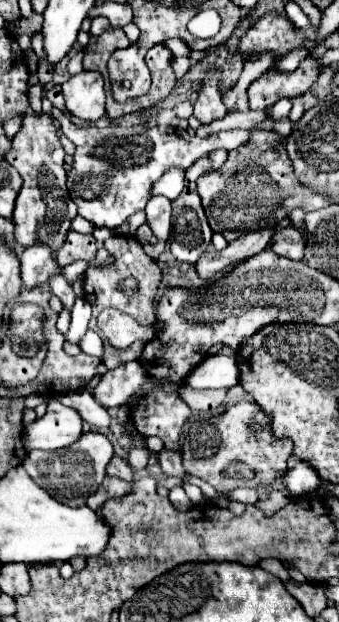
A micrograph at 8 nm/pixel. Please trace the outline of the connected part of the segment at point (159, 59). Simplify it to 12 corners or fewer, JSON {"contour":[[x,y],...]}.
{"contour":[[163,44],[147,52],[153,80],[149,94],[123,104],[107,98],[107,116],[151,108],[165,100],[177,84]]}

